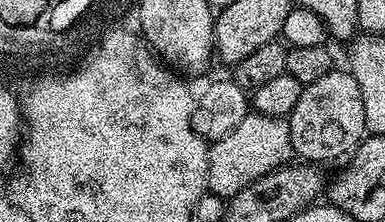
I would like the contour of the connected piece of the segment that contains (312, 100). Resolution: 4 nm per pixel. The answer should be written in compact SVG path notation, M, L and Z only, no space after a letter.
M334 69L302 88L299 101L288 118L289 134L296 156L311 163L322 163L341 155L346 156L357 147L366 134L366 115L359 83L347 69Z

